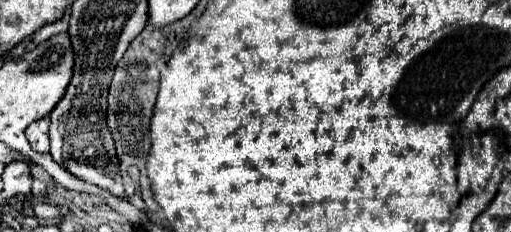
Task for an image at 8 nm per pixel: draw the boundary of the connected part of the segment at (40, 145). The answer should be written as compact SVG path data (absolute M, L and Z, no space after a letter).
M47 116L27 126L25 134L27 134L27 140L29 140L29 144L31 144L31 148L35 152L49 152L49 134L47 134L47 128L49 128L49 118Z

